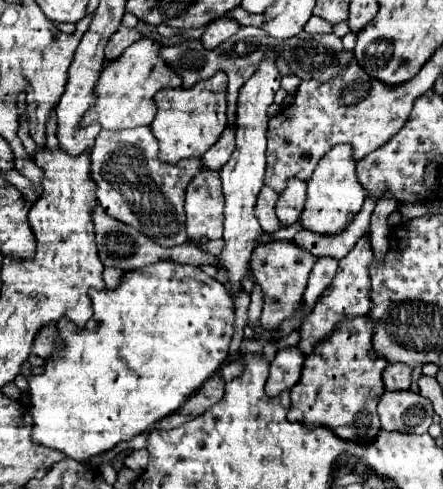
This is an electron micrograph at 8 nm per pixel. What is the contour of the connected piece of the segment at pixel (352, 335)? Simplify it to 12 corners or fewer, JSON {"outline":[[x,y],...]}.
{"outline":[[371,320],[305,358],[289,422],[369,444],[381,424]]}

